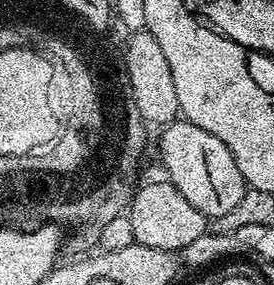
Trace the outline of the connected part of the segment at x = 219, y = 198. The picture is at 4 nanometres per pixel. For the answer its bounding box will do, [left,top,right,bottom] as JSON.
[158,119,246,219]

